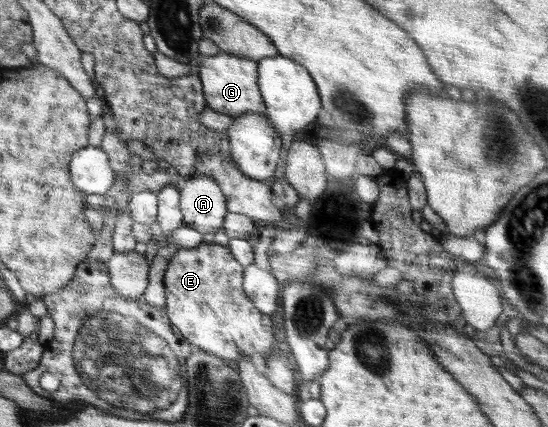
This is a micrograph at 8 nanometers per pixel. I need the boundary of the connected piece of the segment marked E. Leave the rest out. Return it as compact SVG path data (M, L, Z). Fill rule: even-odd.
M203 243L190 249L180 248L170 257L170 263L164 273L165 310L169 320L178 327L188 344L213 353L226 363L230 360L238 363L244 356L261 361L276 354L272 315L266 315L254 307L252 300L243 290L243 275L243 269L238 261L234 260L230 248L214 243Z

